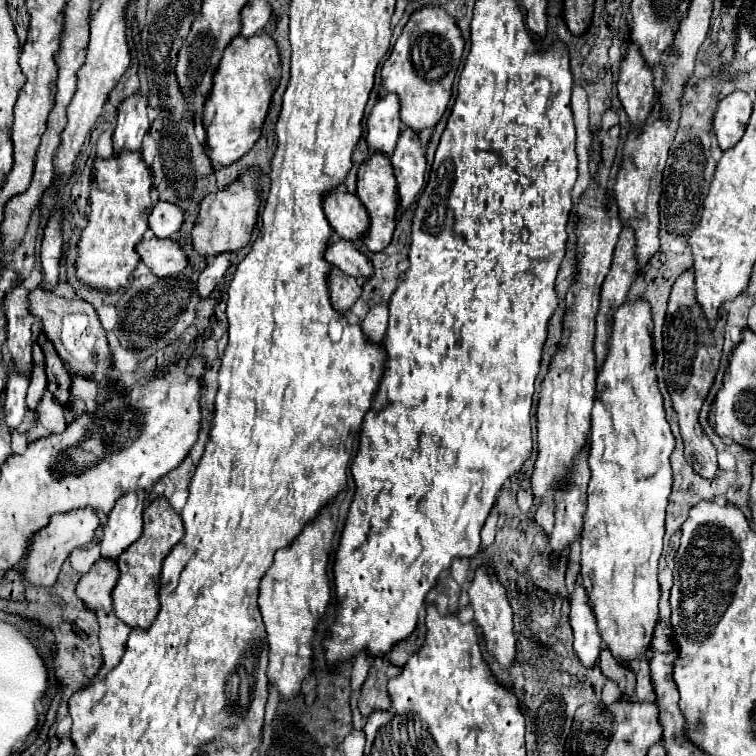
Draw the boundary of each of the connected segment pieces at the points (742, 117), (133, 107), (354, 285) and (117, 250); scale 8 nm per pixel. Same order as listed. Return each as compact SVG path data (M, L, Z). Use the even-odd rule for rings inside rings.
M733 90L731 94L719 100L713 116L713 130L721 150L729 150L741 140L749 116L751 116L751 98L745 92Z
M133 94L133 96L123 98L123 102L119 106L115 134L113 134L115 152L119 152L123 148L139 150L141 140L147 130L149 130L147 98L143 98L141 94Z
M331 268L329 274L329 290L331 290L331 304L339 314L345 314L355 300L361 296L361 286L351 276L345 276L339 268Z
M119 152L111 158L95 158L93 182L95 190L91 190L89 198L91 214L79 242L77 278L95 290L115 292L129 284L129 276L139 262L135 246L149 228L147 216L153 208L149 198L153 176L141 152Z

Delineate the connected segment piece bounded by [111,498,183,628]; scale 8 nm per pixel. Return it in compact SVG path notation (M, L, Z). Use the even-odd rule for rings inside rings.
M157 498L147 504L143 512L143 534L137 542L133 542L119 558L119 582L111 594L115 616L131 628L149 628L159 612L159 588L161 588L161 566L167 554L177 546L183 538L183 520L171 508L165 498Z

